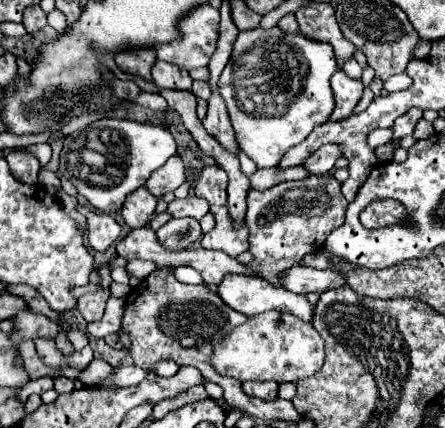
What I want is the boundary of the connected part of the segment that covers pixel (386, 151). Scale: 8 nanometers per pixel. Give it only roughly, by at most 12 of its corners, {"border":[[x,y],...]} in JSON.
{"border":[[399,142],[377,146],[375,156],[379,162],[391,162]]}

